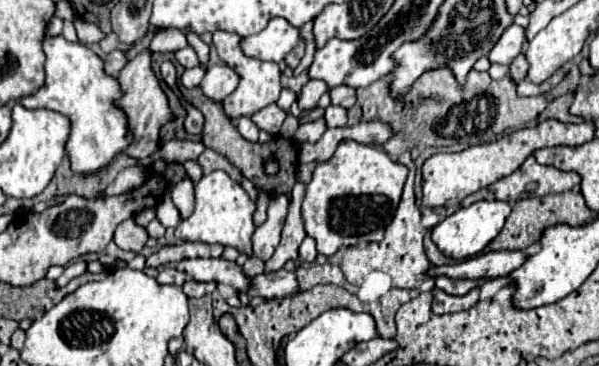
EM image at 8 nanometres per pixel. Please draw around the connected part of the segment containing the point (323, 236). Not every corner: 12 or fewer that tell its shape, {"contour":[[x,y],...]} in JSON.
{"contour":[[343,140],[301,206],[319,254],[383,240],[407,166]]}

